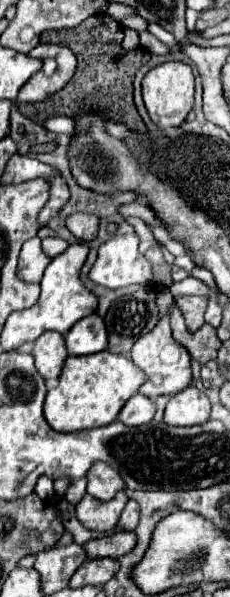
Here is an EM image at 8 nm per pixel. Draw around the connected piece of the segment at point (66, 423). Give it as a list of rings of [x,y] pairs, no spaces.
[[[104,350],[88,356],[68,356],[60,374],[60,384],[46,394],[44,418],[56,432],[78,432],[110,424],[142,384],[144,372],[122,354]]]

